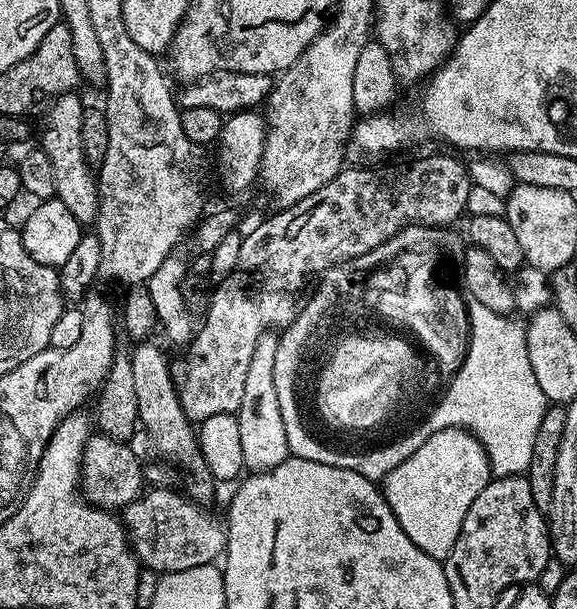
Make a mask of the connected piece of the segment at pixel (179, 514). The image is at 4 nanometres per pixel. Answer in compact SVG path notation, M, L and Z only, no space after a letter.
M159 487L156 491L150 491L140 495L121 511L121 518L129 528L131 546L144 568L152 567L153 570L159 571L158 573L184 571L206 563L215 563L218 555L220 558L226 552L228 524L222 518L219 520L213 512L207 511L211 509L192 501L186 494L178 495L177 492L170 491L167 487Z

